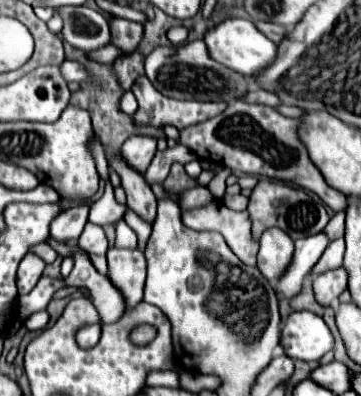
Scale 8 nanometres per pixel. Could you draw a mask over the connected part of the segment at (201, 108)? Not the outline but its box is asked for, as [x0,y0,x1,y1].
[131,75,227,129]

